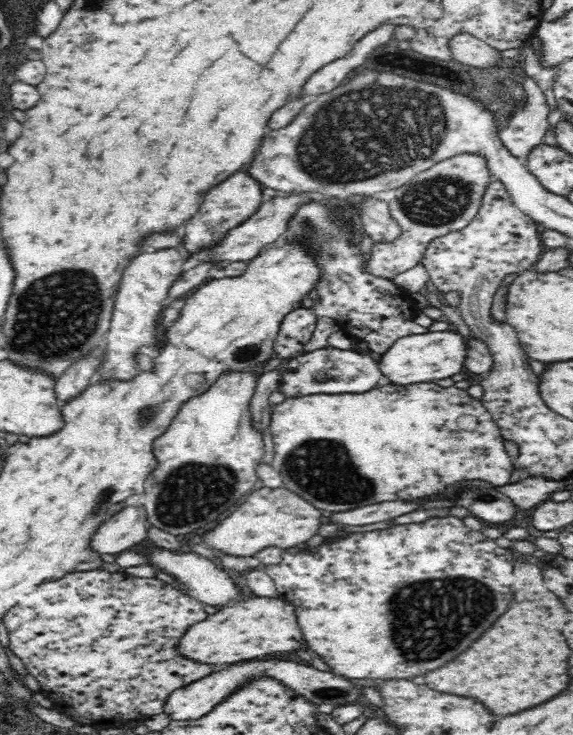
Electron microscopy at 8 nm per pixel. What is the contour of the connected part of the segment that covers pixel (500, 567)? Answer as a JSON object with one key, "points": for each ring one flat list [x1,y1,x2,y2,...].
{"points":[[434,517,428,518,421,523,406,524,406,526,392,526,386,530,370,530,370,532,356,532,336,542,326,541,322,543,318,552,314,554,288,554,283,555,278,565,262,566,262,569,272,577,275,587,283,600,294,606,294,614,298,618,298,626,304,634,306,644,318,652,326,664,334,666,332,672,353,681,366,681,372,683,376,679,407,678,420,680,424,672,430,672,454,656,462,654,472,640,476,640,486,628,492,626,492,622,506,612,508,598,512,602,510,582,514,580,515,555,510,548,500,547,492,538,486,538,483,533,470,530,464,525,462,519,457,517]]}

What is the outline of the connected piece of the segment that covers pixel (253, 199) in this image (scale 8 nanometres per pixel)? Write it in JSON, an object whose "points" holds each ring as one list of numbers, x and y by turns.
{"points":[[247,168,234,172,230,178,226,178,222,184,214,186,210,194,205,194,204,202,184,226,182,244,192,254,200,247,207,247,226,236,228,230,232,230,241,222,244,222,251,214,260,208,262,199,262,183,248,173]]}

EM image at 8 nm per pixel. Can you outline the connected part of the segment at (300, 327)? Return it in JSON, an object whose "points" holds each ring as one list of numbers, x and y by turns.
{"points":[[312,199,300,203,289,218,285,240,299,242,319,268,319,277,313,286,318,296,286,314,273,346,278,357,285,359,300,353,312,340,316,322,322,316,337,320,351,338,366,342,368,349,380,355,399,338,429,332,414,321,420,306,412,293,399,287,393,279,374,276,366,269,362,248,354,244,354,238,346,234,326,203]]}

